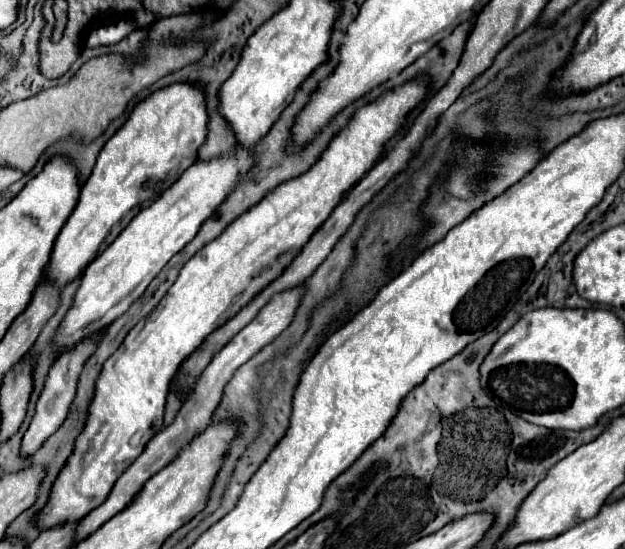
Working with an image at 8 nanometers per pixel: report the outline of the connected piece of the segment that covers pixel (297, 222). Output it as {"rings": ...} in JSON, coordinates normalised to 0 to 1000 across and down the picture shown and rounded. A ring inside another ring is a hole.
{"rings":[[[670,144],[664,151],[651,151],[645,158],[635,158],[594,191],[574,199],[568,213],[558,220],[558,228],[542,242],[530,264],[523,268],[520,282],[494,308],[488,319],[459,330],[446,337],[437,352],[430,352],[418,370],[405,373],[395,388],[379,395],[344,439],[331,443],[322,461],[315,461],[296,486],[290,490],[283,512],[274,519],[274,526],[258,545],[258,556],[232,577],[232,585],[222,585],[200,614],[194,636],[168,658],[158,687],[149,730],[142,738],[142,752],[136,763],[136,774],[130,789],[123,792],[117,825],[110,829],[110,840],[91,865],[75,920],[59,934],[53,956],[62,967],[88,964],[91,956],[120,953],[130,949],[142,931],[155,927],[178,898],[184,876],[206,854],[206,847],[229,825],[238,800],[261,778],[261,752],[264,752],[264,730],[270,716],[270,698],[290,665],[290,658],[309,643],[322,628],[322,621],[344,603],[350,592],[357,592],[363,581],[370,581],[389,556],[395,556],[421,523],[427,523],[437,508],[443,508],[453,490],[472,472],[472,464],[482,457],[482,450],[494,439],[501,421],[526,395],[526,388],[542,370],[546,355],[568,337],[600,297],[606,279],[613,275],[613,264],[638,239],[638,231],[648,220],[648,209],[667,195],[683,173],[683,148]]]}

